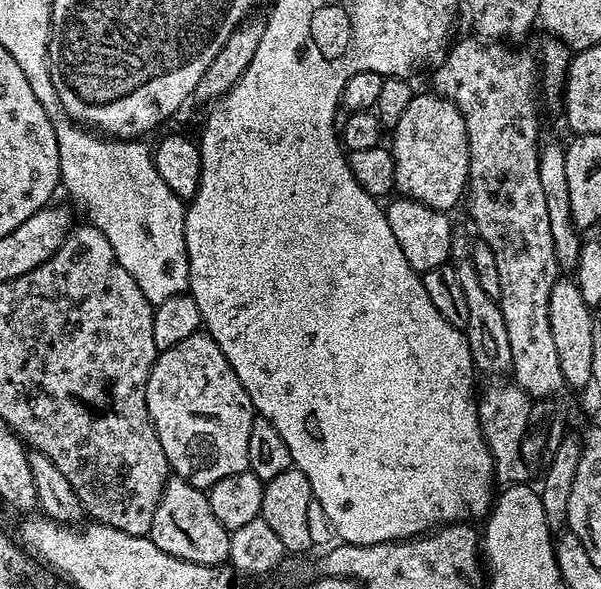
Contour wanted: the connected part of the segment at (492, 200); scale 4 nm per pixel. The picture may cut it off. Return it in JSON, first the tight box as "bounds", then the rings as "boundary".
{"bounds":[432,39,566,398],"boundary":[[[480,39],[461,40],[450,47],[448,54],[441,64],[432,69],[432,91],[436,95],[450,100],[463,114],[463,122],[467,126],[467,142],[469,143],[469,183],[467,185],[467,204],[469,200],[469,216],[477,227],[480,243],[491,246],[491,254],[495,254],[495,263],[499,269],[499,303],[503,310],[503,322],[507,322],[507,338],[511,341],[511,369],[512,379],[531,398],[537,396],[553,396],[560,388],[566,387],[563,370],[559,370],[559,354],[555,350],[555,341],[551,335],[551,318],[549,317],[549,303],[554,282],[559,278],[559,265],[553,253],[551,223],[548,222],[547,201],[543,196],[543,189],[539,182],[539,141],[542,139],[541,124],[537,121],[537,60],[529,52],[512,52],[512,47],[501,42],[482,42]]]}

